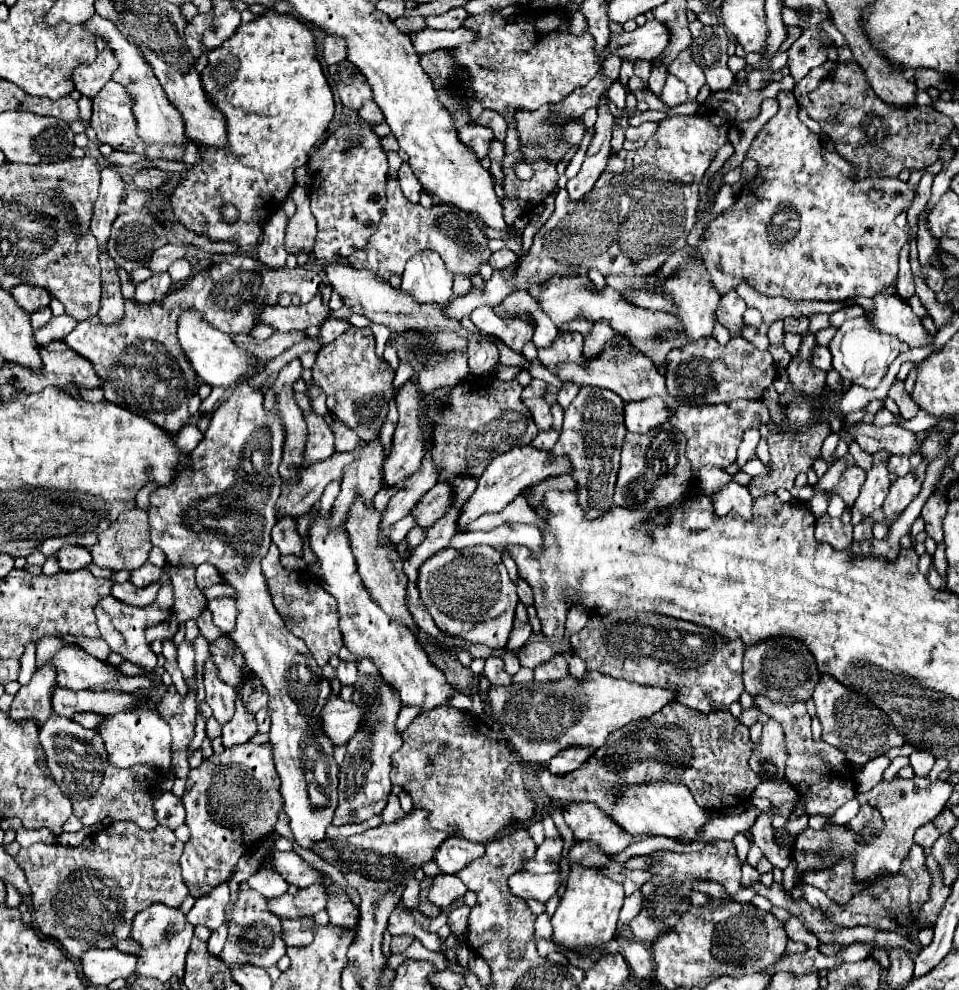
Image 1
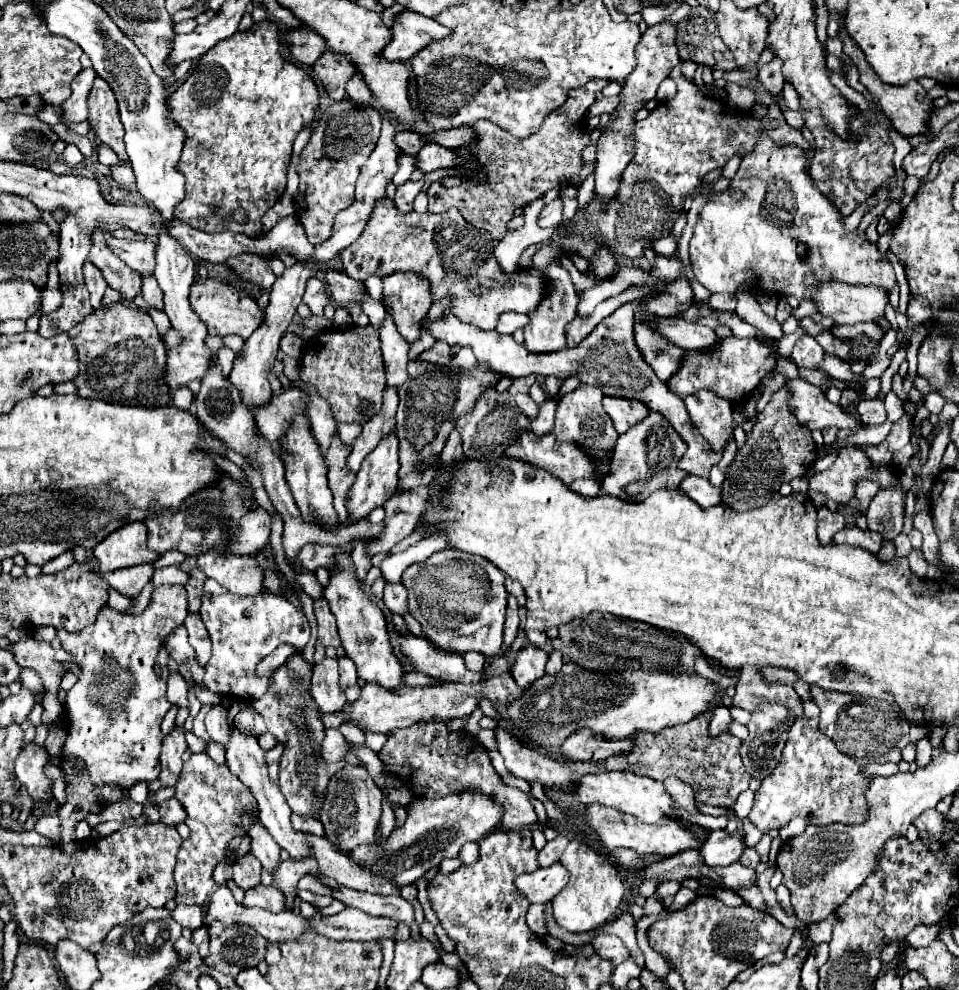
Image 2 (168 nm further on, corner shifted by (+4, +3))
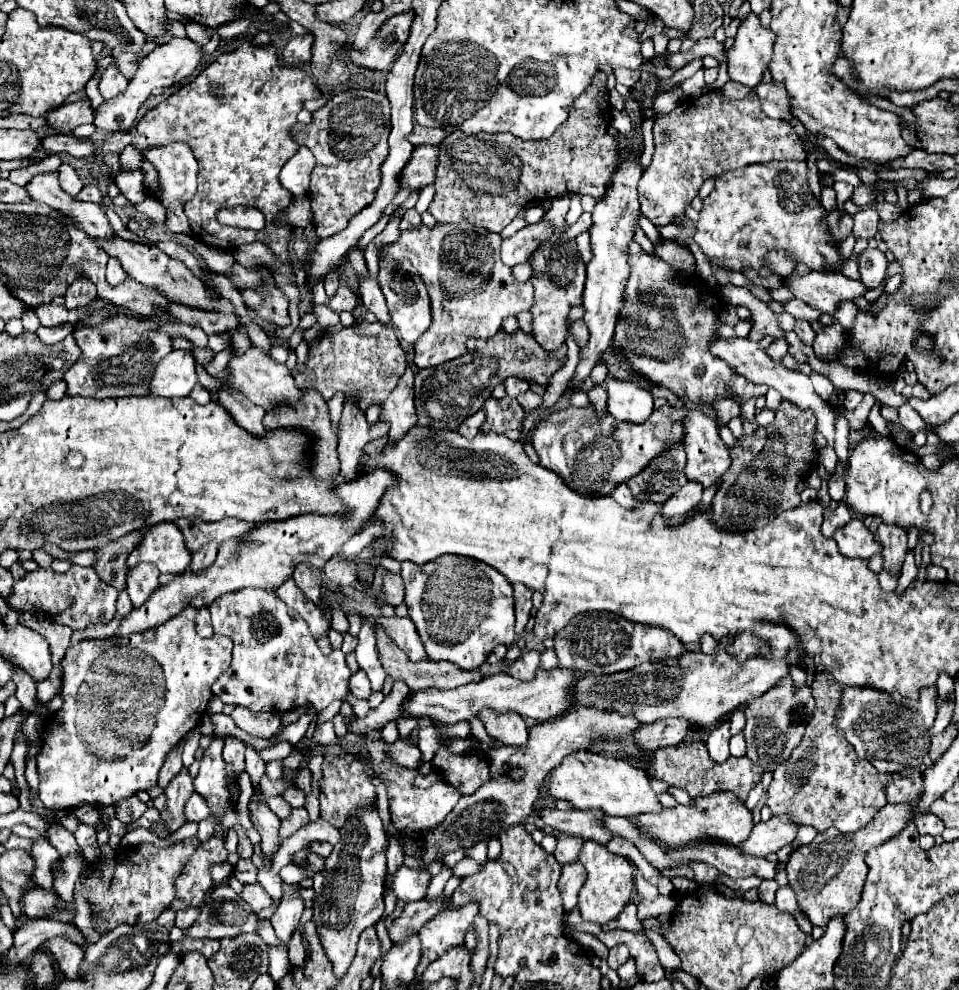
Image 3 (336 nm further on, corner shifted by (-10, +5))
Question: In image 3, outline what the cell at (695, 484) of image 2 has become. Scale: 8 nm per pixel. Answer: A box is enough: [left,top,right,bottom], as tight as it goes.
[662,482,704,518]

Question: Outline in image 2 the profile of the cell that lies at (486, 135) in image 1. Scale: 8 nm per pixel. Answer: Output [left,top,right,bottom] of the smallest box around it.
[416,144,458,172]

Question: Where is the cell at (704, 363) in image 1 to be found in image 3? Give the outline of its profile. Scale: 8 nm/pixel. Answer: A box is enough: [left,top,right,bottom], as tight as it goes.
[766,338,790,362]

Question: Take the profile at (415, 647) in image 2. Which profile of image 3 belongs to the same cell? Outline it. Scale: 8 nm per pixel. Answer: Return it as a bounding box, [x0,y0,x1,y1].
[382,618,428,662]

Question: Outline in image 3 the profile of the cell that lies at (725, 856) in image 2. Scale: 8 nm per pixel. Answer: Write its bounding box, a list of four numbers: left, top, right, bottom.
[740,816,798,856]

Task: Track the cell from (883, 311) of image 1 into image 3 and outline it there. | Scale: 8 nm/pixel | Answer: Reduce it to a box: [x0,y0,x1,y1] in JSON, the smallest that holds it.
[786,272,868,316]

